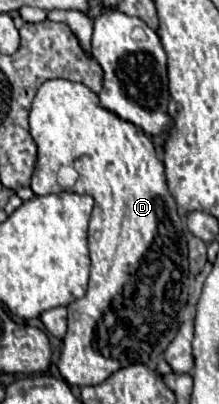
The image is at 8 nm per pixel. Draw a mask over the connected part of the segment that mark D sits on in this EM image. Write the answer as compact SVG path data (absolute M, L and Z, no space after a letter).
M52 79L52 81L46 81L34 101L32 101L32 111L30 111L30 133L38 145L38 163L36 163L36 169L34 169L34 175L32 175L32 191L36 195L50 195L50 193L60 193L62 187L58 185L56 181L56 173L62 165L72 165L76 171L78 171L78 181L76 185L72 187L74 193L82 193L82 195L90 195L94 197L94 213L92 213L92 219L90 219L90 229L88 229L88 249L90 249L90 259L92 259L92 265L90 265L90 285L88 285L88 291L82 299L74 301L68 305L68 333L64 337L64 345L62 345L62 357L60 357L60 363L58 363L58 369L62 373L62 377L70 383L70 385L78 385L78 387L84 387L84 385L98 385L102 383L104 379L108 379L112 373L116 373L118 369L122 367L128 367L128 365L134 365L134 363L144 363L144 365L150 365L154 367L158 357L166 351L168 343L172 343L172 339L176 337L176 331L178 327L188 319L192 319L192 305L188 305L188 297L190 297L190 291L192 291L192 283L190 283L190 267L188 267L188 243L186 243L186 235L184 235L184 225L182 225L182 217L178 215L176 211L176 201L172 199L170 191L168 191L168 185L166 185L166 177L164 177L164 163L158 161L156 157L156 149L152 145L152 141L138 129L134 127L132 123L128 121L122 121L118 119L114 113L102 109L98 105L98 95L94 91L90 91L86 85L82 83L72 83L72 81L66 81L66 79Z

